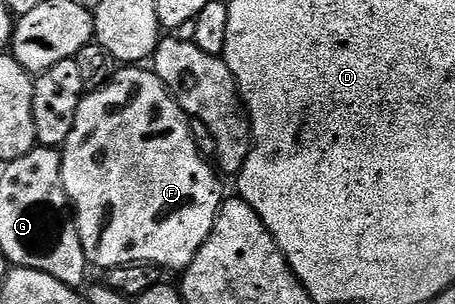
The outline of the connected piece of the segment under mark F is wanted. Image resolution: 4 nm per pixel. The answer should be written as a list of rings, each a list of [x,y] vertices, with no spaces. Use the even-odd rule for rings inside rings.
[[[123,67],[115,76],[99,89],[92,89],[81,99],[77,107],[77,119],[73,123],[73,131],[69,131],[69,139],[61,147],[63,155],[63,182],[67,199],[73,206],[75,223],[79,226],[81,243],[88,262],[100,271],[106,271],[118,265],[128,265],[138,261],[146,261],[148,265],[157,265],[160,270],[179,269],[186,271],[193,263],[197,251],[209,239],[213,231],[213,223],[219,214],[219,206],[225,200],[223,189],[219,186],[220,174],[213,168],[212,162],[199,152],[197,143],[191,134],[191,121],[183,108],[175,102],[175,97],[167,89],[167,84],[154,71],[147,67]]]

